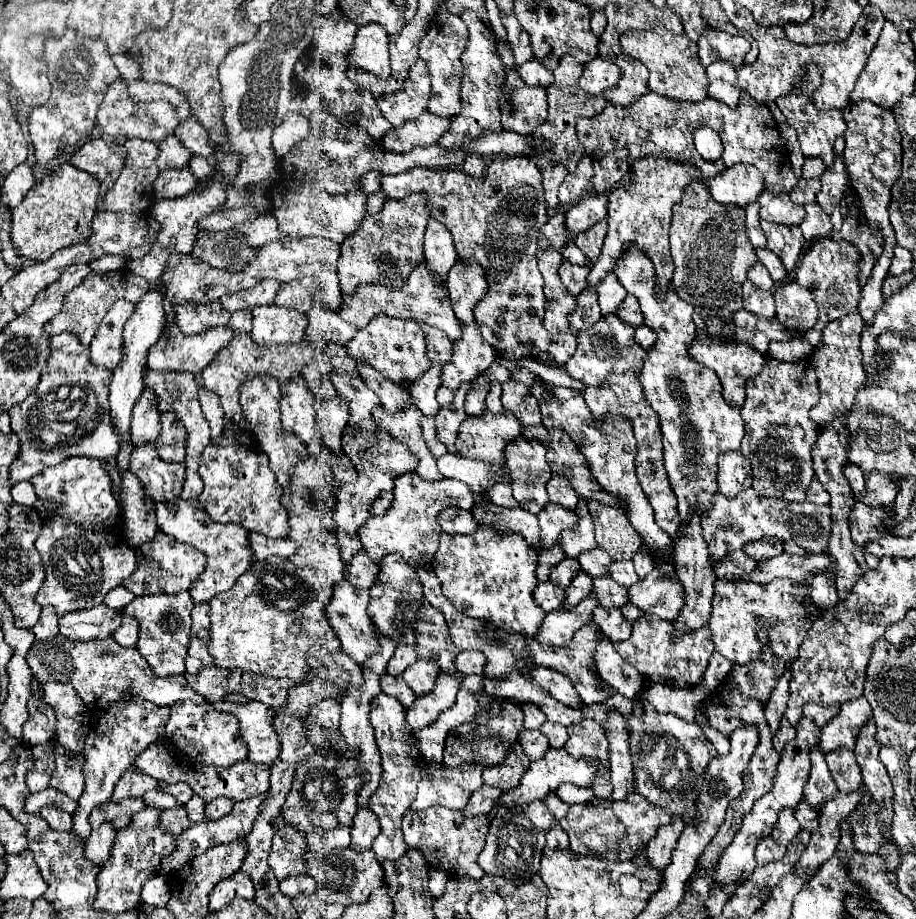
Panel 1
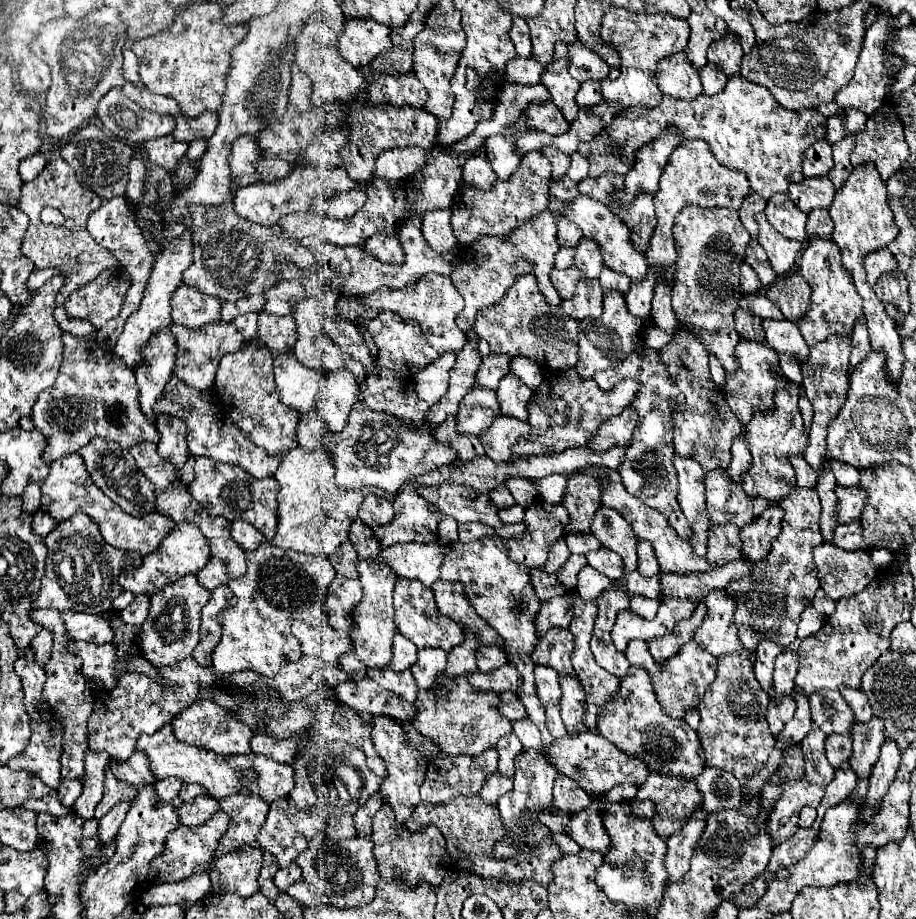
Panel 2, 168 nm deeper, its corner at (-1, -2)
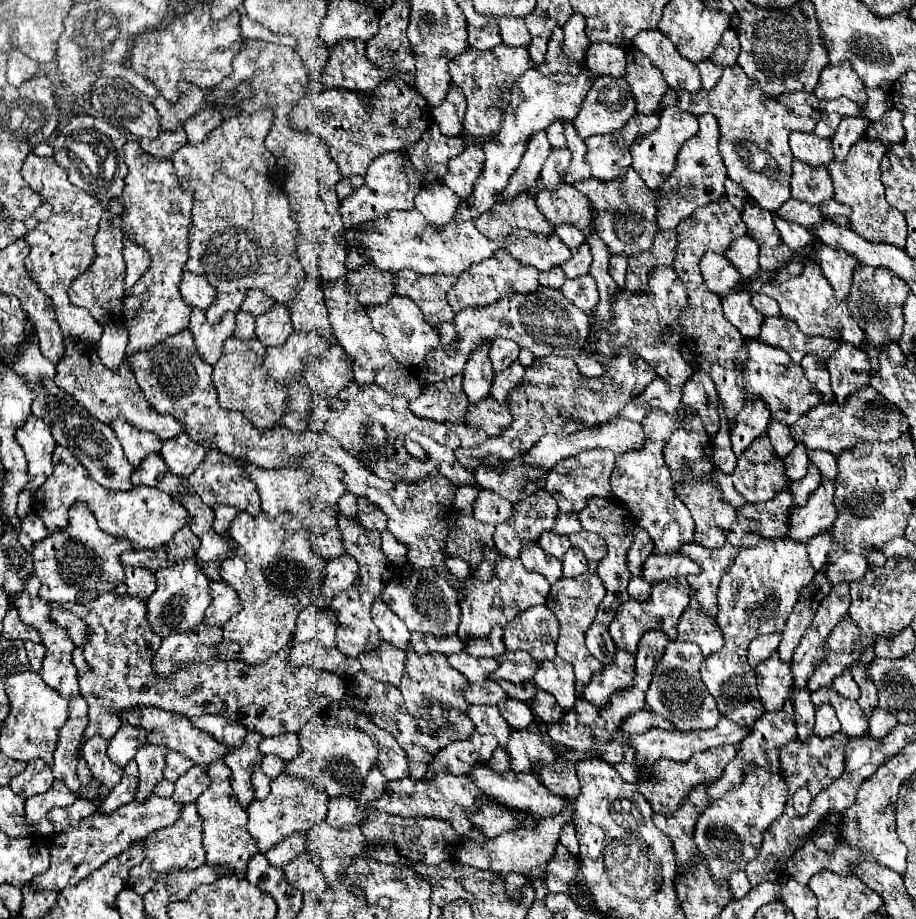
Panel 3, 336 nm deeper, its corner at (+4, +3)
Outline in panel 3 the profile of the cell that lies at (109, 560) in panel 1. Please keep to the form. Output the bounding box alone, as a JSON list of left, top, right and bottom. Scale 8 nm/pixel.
[33,505,131,603]

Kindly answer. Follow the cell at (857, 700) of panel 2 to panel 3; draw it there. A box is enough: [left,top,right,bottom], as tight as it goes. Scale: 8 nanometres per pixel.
[833,669,859,701]

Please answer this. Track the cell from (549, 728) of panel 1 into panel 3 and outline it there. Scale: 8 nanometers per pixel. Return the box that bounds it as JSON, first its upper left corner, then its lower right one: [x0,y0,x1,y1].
[531,689,565,723]

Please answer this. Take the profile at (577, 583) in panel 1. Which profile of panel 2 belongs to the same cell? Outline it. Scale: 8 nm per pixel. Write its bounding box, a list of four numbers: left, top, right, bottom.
[536,592,576,636]

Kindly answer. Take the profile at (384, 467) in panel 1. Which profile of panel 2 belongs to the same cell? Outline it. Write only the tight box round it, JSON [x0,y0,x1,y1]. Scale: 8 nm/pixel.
[322,402,456,494]

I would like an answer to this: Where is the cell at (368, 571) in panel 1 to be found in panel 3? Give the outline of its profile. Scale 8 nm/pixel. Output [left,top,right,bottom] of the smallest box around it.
[311,527,345,559]

